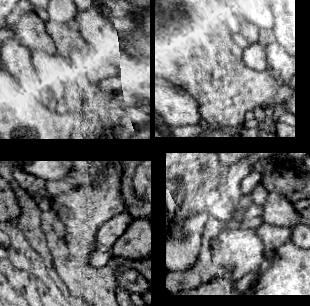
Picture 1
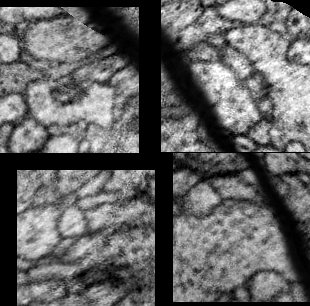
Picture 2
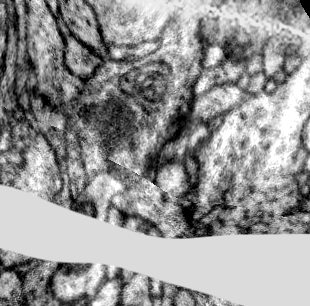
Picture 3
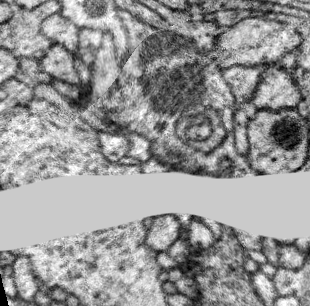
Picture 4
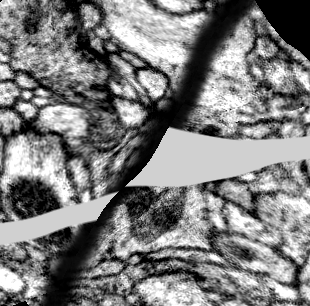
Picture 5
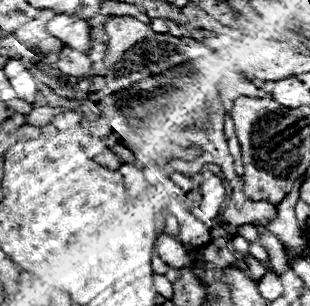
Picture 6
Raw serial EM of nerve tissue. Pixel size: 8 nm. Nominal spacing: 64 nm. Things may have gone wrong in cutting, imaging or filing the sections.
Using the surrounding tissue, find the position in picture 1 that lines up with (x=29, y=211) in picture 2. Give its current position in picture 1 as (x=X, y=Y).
(x=24, y=0)

